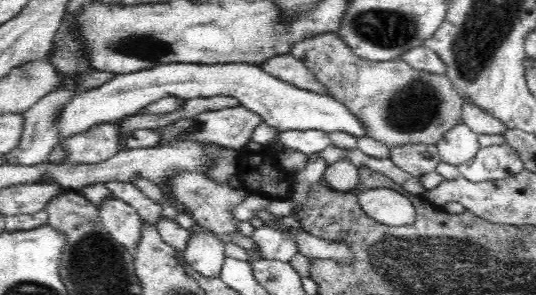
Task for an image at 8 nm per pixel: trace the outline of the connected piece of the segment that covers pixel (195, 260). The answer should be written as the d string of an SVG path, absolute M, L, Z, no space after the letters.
M193 226L188 230L188 245L181 253L191 269L206 277L219 277L226 259L225 243L213 231Z

